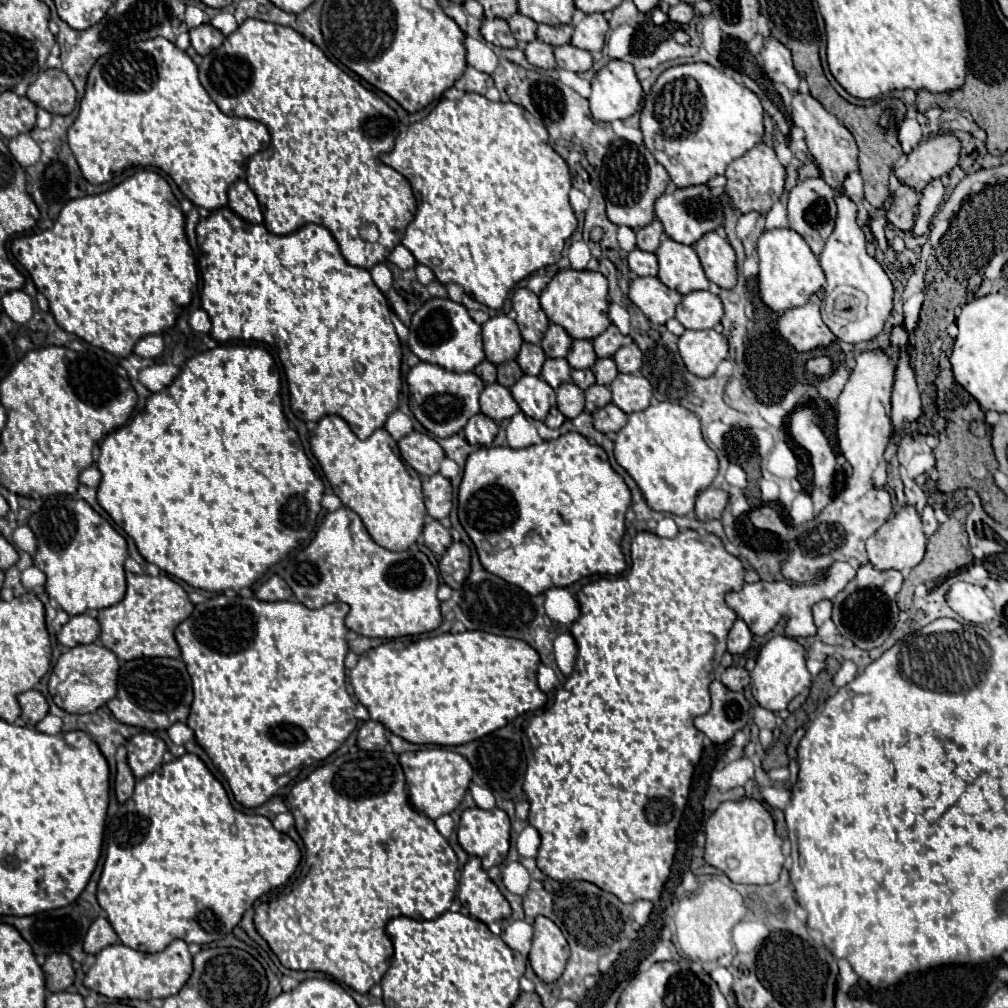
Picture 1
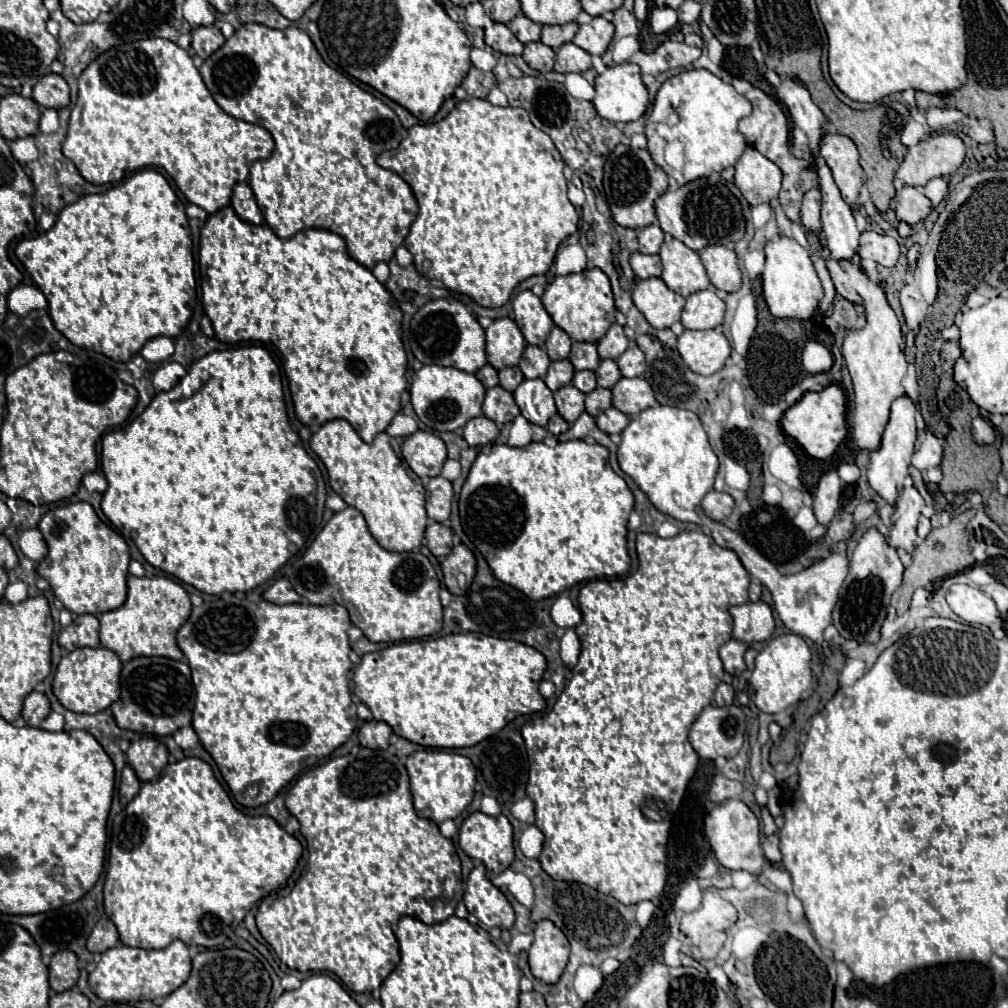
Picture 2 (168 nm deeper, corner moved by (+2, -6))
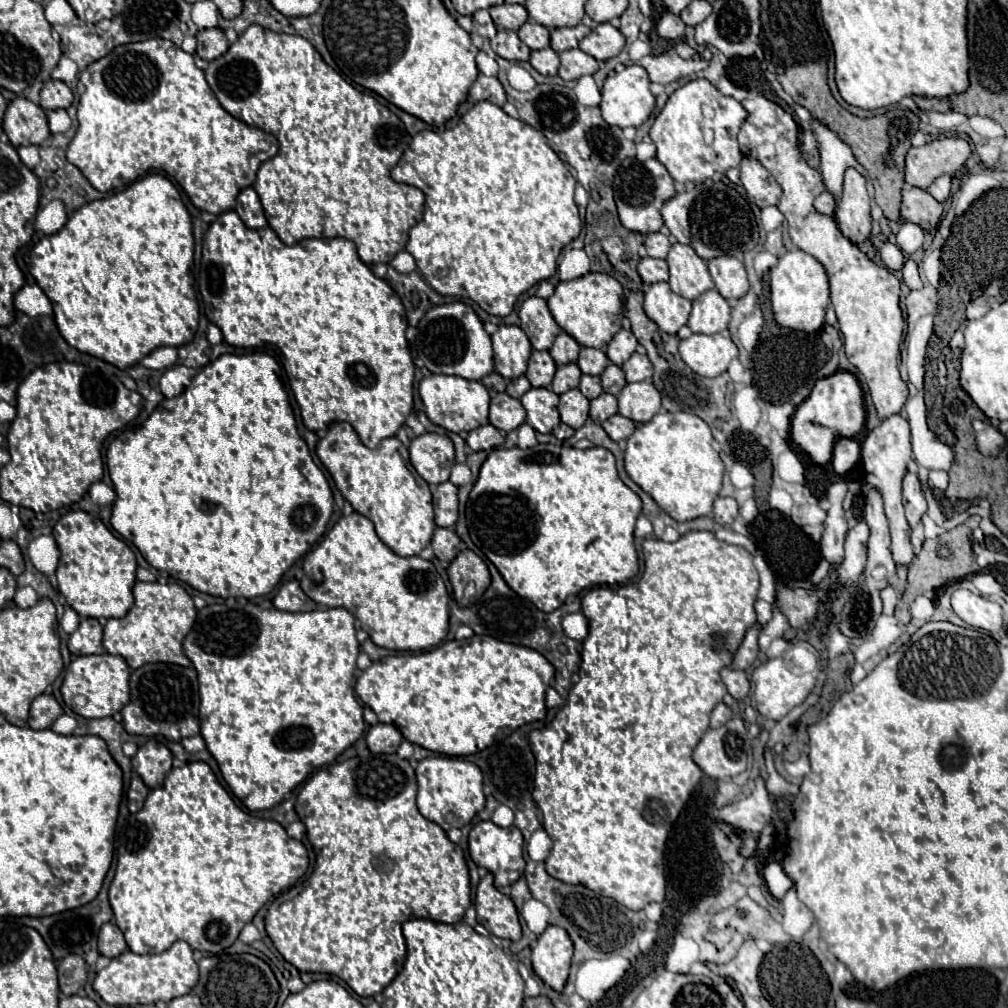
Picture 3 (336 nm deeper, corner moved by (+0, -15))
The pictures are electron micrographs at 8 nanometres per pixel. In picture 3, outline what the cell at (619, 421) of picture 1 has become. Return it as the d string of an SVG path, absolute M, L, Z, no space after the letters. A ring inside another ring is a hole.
M613 415L609 417L605 423L603 423L603 429L607 431L607 435L613 439L613 441L621 441L621 439L627 439L633 431L635 431L635 423L623 415Z

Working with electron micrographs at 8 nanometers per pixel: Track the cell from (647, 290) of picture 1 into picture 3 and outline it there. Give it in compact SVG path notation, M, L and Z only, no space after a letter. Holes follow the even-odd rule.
M653 283L645 291L645 313L649 319L653 319L661 331L665 333L677 333L679 327L683 327L691 313L691 301L675 295L669 287L669 283Z

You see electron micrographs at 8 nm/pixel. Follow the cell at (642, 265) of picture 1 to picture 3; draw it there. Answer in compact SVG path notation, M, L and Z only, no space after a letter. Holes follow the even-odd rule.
M645 257L645 259L639 261L637 269L639 269L639 275L641 275L643 283L647 283L647 285L669 279L669 269L667 269L667 261L665 259Z

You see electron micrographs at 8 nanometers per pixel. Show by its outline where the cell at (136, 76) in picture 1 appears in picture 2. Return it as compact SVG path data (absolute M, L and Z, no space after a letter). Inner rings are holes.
M147 38L111 48L83 70L79 76L79 98L71 110L67 138L61 146L61 152L73 160L81 176L91 184L119 182L125 174L145 166L163 168L185 198L209 214L229 204L233 186L247 180L249 166L255 160L267 158L271 150L271 134L257 124L227 116L205 88L191 56L163 38Z

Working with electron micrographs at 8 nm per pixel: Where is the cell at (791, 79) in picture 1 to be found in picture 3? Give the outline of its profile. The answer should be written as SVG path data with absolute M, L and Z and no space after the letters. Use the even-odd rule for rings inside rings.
M813 119L811 127L813 127L813 133L819 141L819 153L821 153L821 169L819 171L823 175L825 187L839 201L845 169L849 169L849 167L861 169L861 167L855 161L851 149L827 125Z

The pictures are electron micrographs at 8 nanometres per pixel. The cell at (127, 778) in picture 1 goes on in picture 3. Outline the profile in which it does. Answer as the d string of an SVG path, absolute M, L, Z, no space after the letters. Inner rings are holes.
M133 775L129 791L127 791L127 803L129 803L131 813L137 813L143 807L147 793L149 793L149 787L143 783L143 779L139 775Z

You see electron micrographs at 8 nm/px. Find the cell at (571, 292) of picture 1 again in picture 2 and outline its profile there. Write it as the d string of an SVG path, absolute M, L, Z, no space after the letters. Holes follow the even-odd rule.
M599 268L585 270L581 274L557 276L545 288L541 302L545 310L551 314L553 322L577 342L597 342L615 322L615 304L613 304L611 284L609 284L609 278Z

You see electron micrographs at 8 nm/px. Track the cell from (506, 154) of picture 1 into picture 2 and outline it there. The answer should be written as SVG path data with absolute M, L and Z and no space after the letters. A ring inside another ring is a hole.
M471 98L469 102L459 102L443 120L433 122L433 124L417 124L417 126L409 128L409 134L399 144L399 148L387 150L387 152L379 154L377 164L381 168L387 168L387 170L393 170L395 174L399 174L411 186L411 190L413 190L413 194L417 198L419 212L417 212L415 222L411 224L411 230L409 230L407 238L405 238L405 248L413 254L413 264L419 270L419 274L443 282L445 288L473 298L479 306L485 306L485 308L501 308L503 304L507 304L513 288L519 282L523 282L523 280L527 280L531 276L545 274L551 268L551 264L553 264L557 246L567 236L571 236L573 232L577 232L579 216L577 216L573 204L567 200L567 180L563 176L565 164L563 164L559 152L555 150L551 138L545 132L537 130L531 124L529 114L523 108L491 106L487 100L481 100L481 98Z

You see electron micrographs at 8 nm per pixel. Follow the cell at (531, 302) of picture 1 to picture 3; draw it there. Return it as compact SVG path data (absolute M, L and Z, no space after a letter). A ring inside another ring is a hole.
M527 297L519 307L521 329L527 333L531 345L539 351L551 349L561 327L555 323L547 301L541 297Z

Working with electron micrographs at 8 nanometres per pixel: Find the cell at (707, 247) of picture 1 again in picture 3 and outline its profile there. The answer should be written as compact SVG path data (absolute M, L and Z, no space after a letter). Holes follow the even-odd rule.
M723 255L723 257L709 259L707 263L715 287L725 299L739 299L749 291L747 271L739 259Z

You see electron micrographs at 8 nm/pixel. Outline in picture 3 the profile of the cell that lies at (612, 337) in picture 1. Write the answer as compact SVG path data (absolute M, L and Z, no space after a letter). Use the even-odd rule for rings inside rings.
M621 329L621 331L611 339L611 343L607 345L605 353L607 353L607 357L609 357L615 365L623 365L623 363L635 353L637 345L639 345L639 343L637 343L635 335L633 335L629 329Z

